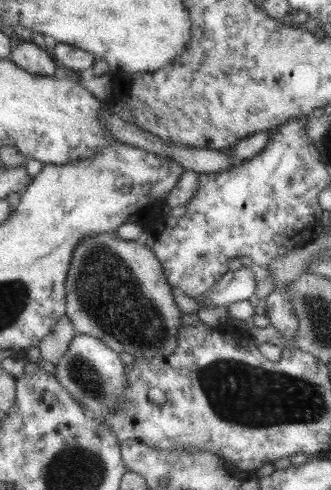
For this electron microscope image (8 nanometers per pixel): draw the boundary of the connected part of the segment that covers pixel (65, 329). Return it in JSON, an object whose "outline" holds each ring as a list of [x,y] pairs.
{"outline":[[[64,315],[58,322],[54,324],[50,333],[46,335],[46,338],[40,343],[39,349],[42,359],[50,361],[55,366],[62,359],[62,356],[66,354],[68,347],[72,339],[76,337],[78,333],[74,327],[74,324]]]}

